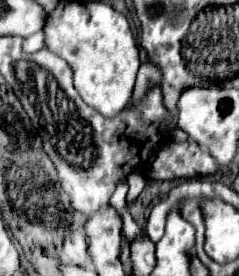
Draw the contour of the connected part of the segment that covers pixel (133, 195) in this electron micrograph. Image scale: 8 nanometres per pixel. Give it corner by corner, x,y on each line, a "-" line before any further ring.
132,173
132,175
128,177
128,187
130,187
130,189
128,189
128,195
126,195
126,203
128,203
128,207
130,207
130,205
138,199
138,195
142,193
142,189
144,189
144,181
146,181
146,179
144,179
140,173
138,173
138,175

